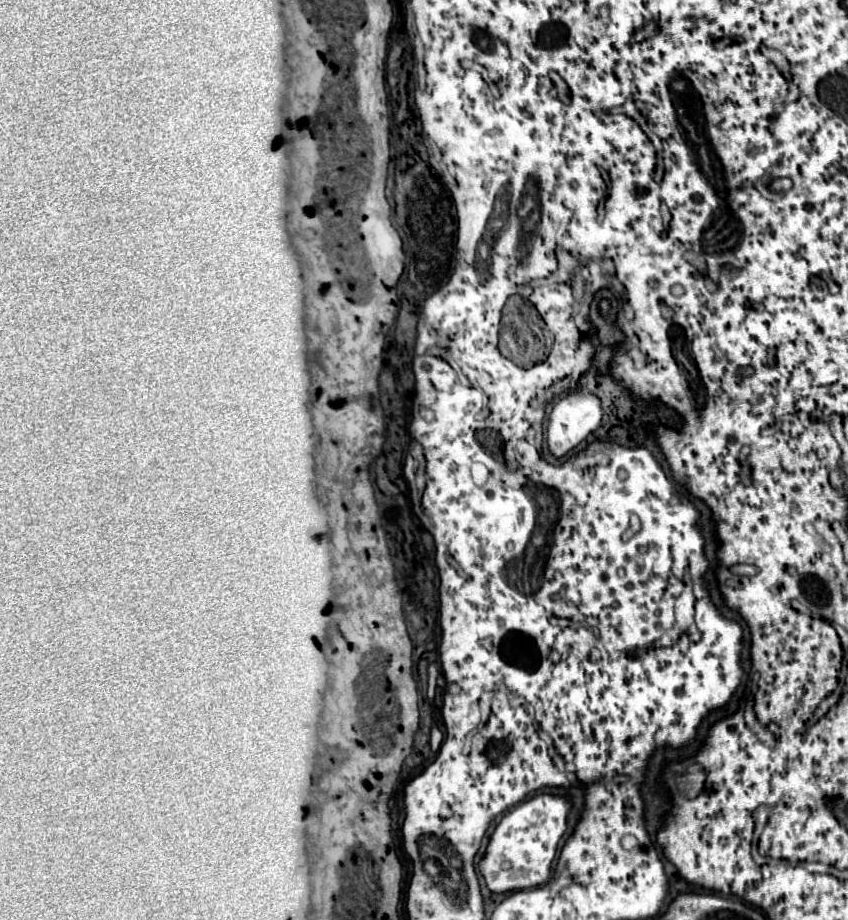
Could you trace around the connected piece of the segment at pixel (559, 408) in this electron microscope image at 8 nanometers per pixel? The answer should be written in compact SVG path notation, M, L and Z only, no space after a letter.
M575 389L561 397L547 417L547 443L555 457L563 457L601 425L603 409L597 395Z

